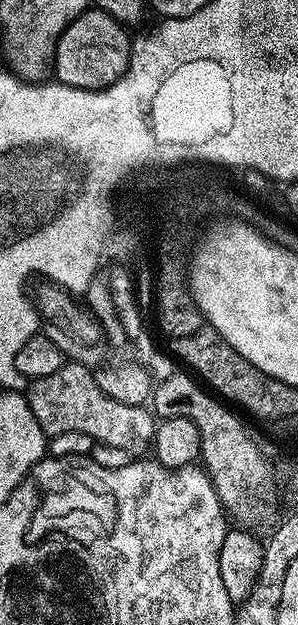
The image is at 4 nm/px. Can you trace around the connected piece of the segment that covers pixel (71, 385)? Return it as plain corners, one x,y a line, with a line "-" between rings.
69,361
64,363
61,369
52,375
36,378
30,385
30,391
27,391
27,398
30,403
30,410
33,411
33,417
40,424
42,433
49,439
57,435
65,434
67,431
81,431
89,435
94,442
111,447
121,447
129,455
139,455
146,446
154,440
155,435
155,417
146,407
140,405
131,405
119,403
117,400
109,399
105,395
98,383
96,374
91,373
79,361

